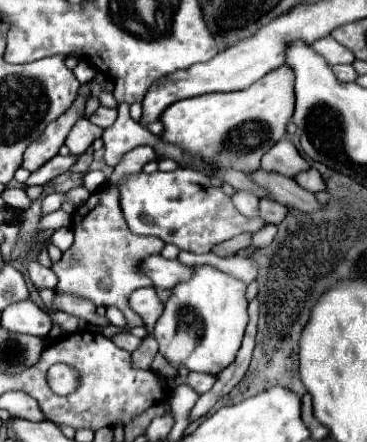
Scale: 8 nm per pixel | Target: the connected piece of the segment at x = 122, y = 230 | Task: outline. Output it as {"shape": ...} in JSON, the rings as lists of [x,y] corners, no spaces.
{"shape":[[[107,185],[103,191],[92,193],[89,199],[79,205],[73,211],[73,223],[71,229],[75,233],[75,243],[71,249],[63,253],[63,259],[55,263],[51,269],[59,277],[59,285],[55,287],[55,293],[69,293],[87,301],[93,301],[95,305],[105,305],[105,307],[117,307],[125,313],[127,327],[119,329],[111,324],[107,327],[99,327],[89,324],[92,331],[99,331],[105,337],[111,339],[115,334],[130,332],[134,327],[143,325],[143,319],[133,313],[127,305],[127,297],[131,291],[139,287],[151,287],[151,279],[147,279],[139,271],[139,263],[151,255],[159,255],[163,249],[163,241],[157,237],[143,237],[135,235],[129,231],[127,221],[123,219],[123,211],[119,207],[119,190],[111,185]]]}

